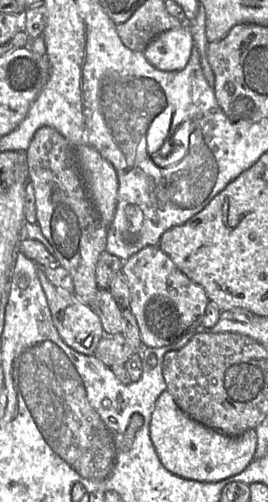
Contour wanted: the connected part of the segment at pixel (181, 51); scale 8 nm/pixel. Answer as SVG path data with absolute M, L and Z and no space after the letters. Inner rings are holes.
M187 24L168 30L154 38L143 54L147 61L161 71L180 71L187 65L193 39Z

